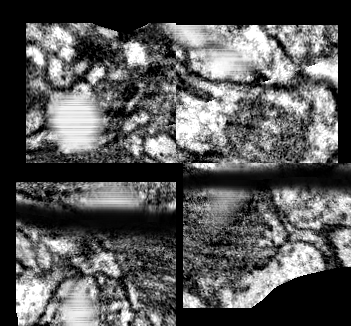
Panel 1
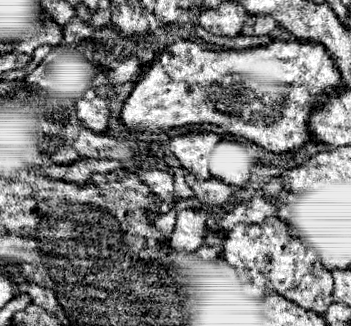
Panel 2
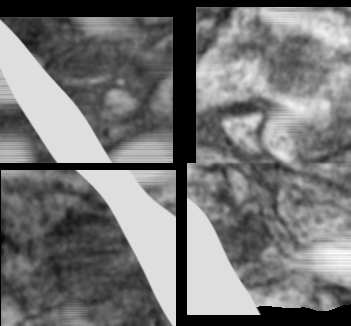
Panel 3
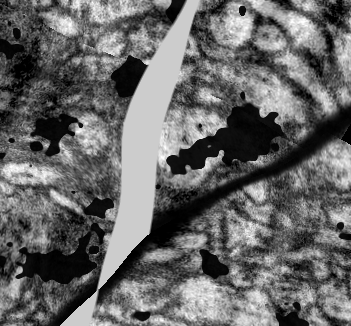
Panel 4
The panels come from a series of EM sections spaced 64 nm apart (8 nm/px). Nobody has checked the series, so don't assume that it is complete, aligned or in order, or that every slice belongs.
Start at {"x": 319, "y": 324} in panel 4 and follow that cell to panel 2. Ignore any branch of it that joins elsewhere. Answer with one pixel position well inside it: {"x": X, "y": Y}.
{"x": 339, "y": 317}

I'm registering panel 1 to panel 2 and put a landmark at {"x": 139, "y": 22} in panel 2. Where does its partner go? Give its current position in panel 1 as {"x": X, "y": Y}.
{"x": 152, "y": 65}

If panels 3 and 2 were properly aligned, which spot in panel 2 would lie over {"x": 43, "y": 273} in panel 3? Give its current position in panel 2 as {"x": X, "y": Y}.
{"x": 38, "y": 255}

